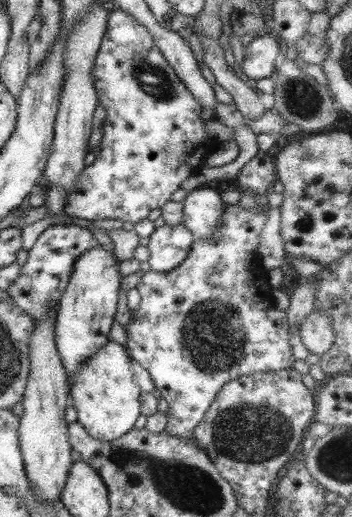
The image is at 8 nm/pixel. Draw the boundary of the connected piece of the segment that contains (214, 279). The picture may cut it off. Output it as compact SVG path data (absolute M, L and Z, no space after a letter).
M223 202L223 213L215 234L205 240L194 240L185 259L171 271L146 271L136 284L140 295L138 307L123 327L129 357L149 373L154 392L167 402L164 431L179 438L192 438L192 432L203 419L209 404L221 386L251 372L274 372L291 368L295 357L289 339L286 313L275 309L266 270L257 254L259 233L267 212L244 209Z

